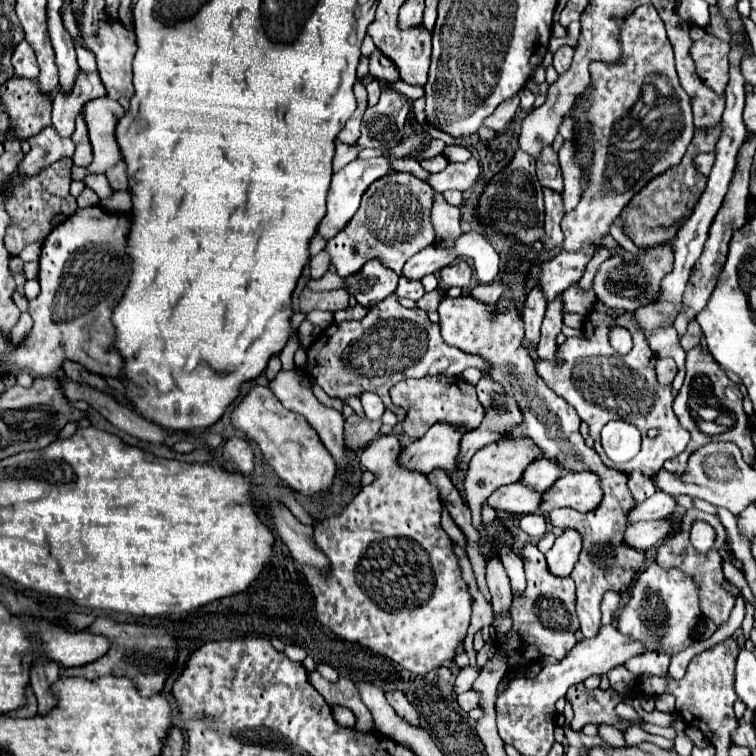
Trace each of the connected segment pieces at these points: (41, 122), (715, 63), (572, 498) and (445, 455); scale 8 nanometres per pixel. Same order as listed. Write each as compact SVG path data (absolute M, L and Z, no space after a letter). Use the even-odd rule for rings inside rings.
M10 78L4 84L4 106L8 106L12 128L22 140L52 124L52 96L42 92L36 80Z
M704 34L704 38L696 40L690 48L698 76L712 90L716 90L716 94L724 94L724 88L728 84L728 52L730 44L722 42L714 34Z
M568 472L542 494L538 512L548 514L554 508L574 508L578 512L590 512L602 502L602 490L596 474L592 472Z
M434 424L424 438L412 442L404 450L400 450L396 462L412 472L428 474L436 468L454 470L460 438L464 434L464 426L450 424Z

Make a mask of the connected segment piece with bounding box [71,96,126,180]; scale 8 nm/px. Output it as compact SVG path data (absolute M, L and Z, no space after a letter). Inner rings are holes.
M96 98L84 106L90 142L94 148L94 160L88 167L73 166L72 180L83 180L86 174L104 174L116 162L122 160L120 146L116 144L116 124L126 110L112 98Z

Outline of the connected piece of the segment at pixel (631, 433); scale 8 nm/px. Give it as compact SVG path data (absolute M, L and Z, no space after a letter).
M613 420L602 430L602 448L615 463L627 462L640 452L638 428L624 420Z

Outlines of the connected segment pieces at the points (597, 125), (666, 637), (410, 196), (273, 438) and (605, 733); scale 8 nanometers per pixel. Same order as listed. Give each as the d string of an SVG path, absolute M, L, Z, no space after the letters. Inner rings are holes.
M638 6L638 8L624 20L624 26L622 26L622 30L620 30L620 42L622 42L622 60L620 60L620 64L606 64L606 62L602 61L591 62L589 71L590 74L592 74L592 82L590 82L590 84L592 84L594 92L592 92L588 98L584 98L582 102L578 102L578 104L584 106L584 116L582 116L582 118L588 120L588 122L594 126L594 136L596 136L596 138L594 138L594 158L592 158L592 186L588 186L588 194L582 194L580 204L578 204L572 212L568 212L568 216L562 218L562 232L564 232L564 236L566 236L566 240L564 240L564 244L562 244L564 250L582 250L584 244L592 244L596 250L602 248L602 246L604 246L604 238L606 238L606 234L608 234L608 230L610 230L610 224L620 216L622 208L624 208L624 206L632 200L632 196L634 196L642 186L646 186L656 174L662 174L666 168L678 164L678 162L682 160L682 156L684 156L684 152L686 152L686 148L688 148L692 136L694 136L694 122L692 122L690 98L688 98L688 94L682 90L682 86L680 86L680 82L678 82L678 76L676 76L676 70L674 70L674 50L672 50L672 44L670 44L670 40L668 40L668 36L666 36L664 24L662 24L662 20L660 20L656 8L654 8L654 6Z
M652 562L632 584L630 598L616 616L616 628L622 634L642 642L644 652L660 650L674 656L694 644L694 632L700 618L700 586L696 580L680 568L660 568L656 562Z
M392 172L368 186L362 196L358 214L326 244L326 252L336 266L338 276L348 276L360 270L368 258L380 258L388 268L400 272L404 262L434 242L434 230L430 224L432 188L406 172Z
M254 384L242 396L242 400L234 404L232 424L236 430L244 432L260 446L264 460L292 490L304 496L318 496L330 488L332 478L336 474L336 462L332 454L326 450L308 420L296 412L286 410L282 402L270 392L270 388Z
M600 724L600 726L598 726L598 734L600 734L600 738L604 738L604 740L606 740L610 746L614 746L614 748L624 746L624 734L622 734L618 728L614 728L614 726Z

